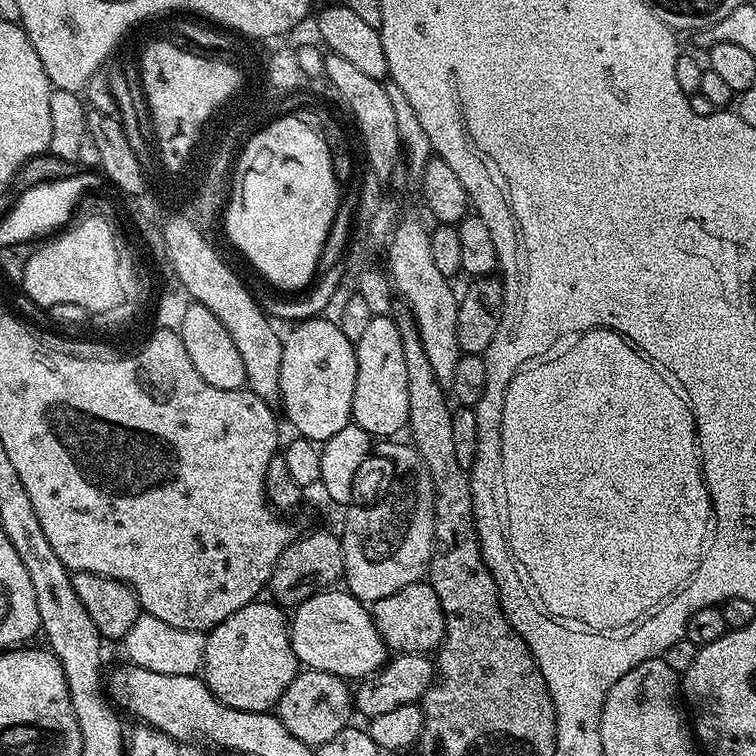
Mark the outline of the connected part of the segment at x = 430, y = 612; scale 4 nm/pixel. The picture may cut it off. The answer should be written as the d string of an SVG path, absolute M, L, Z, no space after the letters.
M427 582L402 586L394 594L375 601L370 608L372 621L376 624L378 634L383 638L385 645L396 654L432 654L440 647L444 640L444 611L438 602L438 594L434 594L432 585Z

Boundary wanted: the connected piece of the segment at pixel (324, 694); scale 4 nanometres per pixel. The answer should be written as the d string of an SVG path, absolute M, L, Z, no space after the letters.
M304 668L297 671L290 686L286 686L274 712L279 716L282 725L286 726L299 742L319 746L329 742L339 731L349 727L351 720L348 719L354 716L354 692L349 681L343 676Z

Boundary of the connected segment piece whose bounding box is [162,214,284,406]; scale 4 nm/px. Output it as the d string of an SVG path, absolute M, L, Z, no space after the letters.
M175 214L169 215L167 221L162 224L162 231L165 238L166 254L169 255L169 264L178 276L182 286L189 292L189 298L192 302L206 306L222 326L226 326L226 334L234 338L234 346L238 346L238 354L242 357L242 366L246 370L246 388L247 391L258 394L267 404L273 406L280 402L280 379L282 378L282 350L284 341L281 333L276 333L277 325L273 323L267 312L258 303L254 297L248 293L248 288L242 281L236 277L236 272L220 257L220 252L203 236L202 228L195 225L188 215Z

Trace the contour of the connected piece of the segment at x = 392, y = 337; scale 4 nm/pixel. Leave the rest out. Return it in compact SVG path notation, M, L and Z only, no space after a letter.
M373 315L356 345L356 385L351 423L366 430L373 438L396 438L408 427L410 386L406 386L406 358L402 354L402 338L391 315Z

